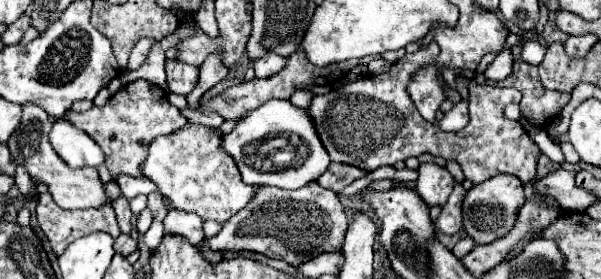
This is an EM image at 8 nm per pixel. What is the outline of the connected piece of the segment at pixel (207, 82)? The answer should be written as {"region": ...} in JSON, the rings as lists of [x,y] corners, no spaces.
{"region":[[[212,56],[212,60],[208,60],[208,64],[204,64],[204,68],[200,68],[200,80],[196,84],[196,88],[186,96],[186,102],[190,108],[198,108],[198,100],[200,96],[210,90],[212,86],[216,86],[220,80],[224,80],[228,74],[226,68],[220,68],[220,60],[216,60],[216,56]]]}

